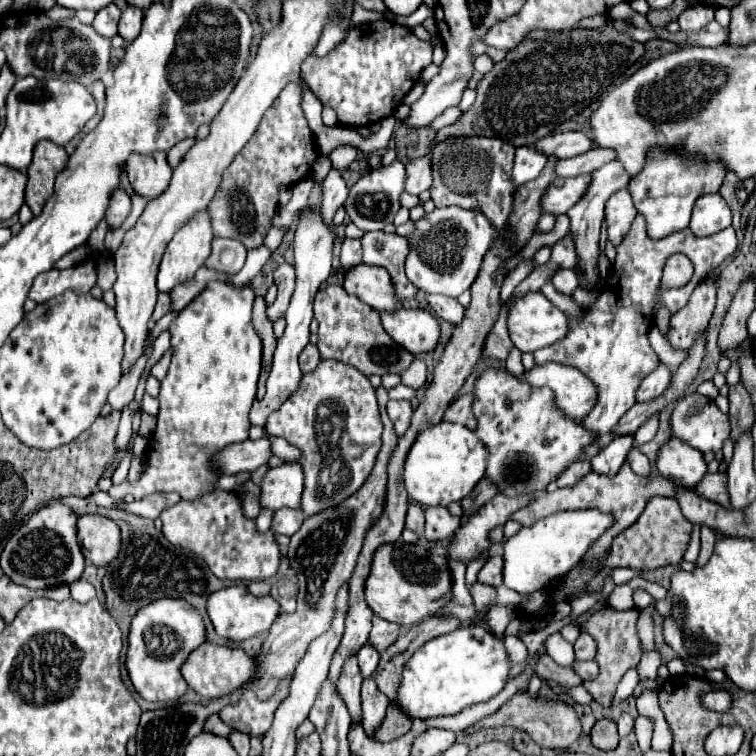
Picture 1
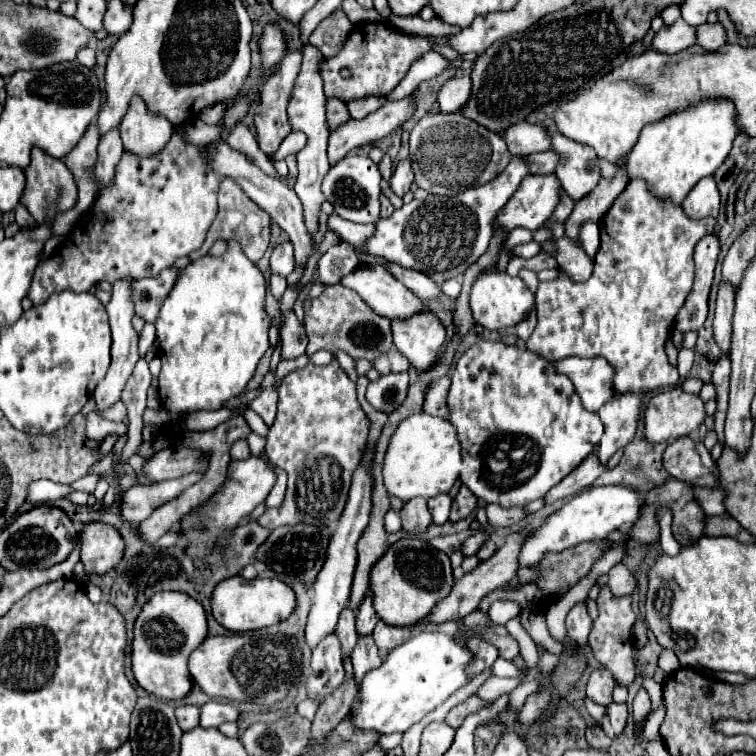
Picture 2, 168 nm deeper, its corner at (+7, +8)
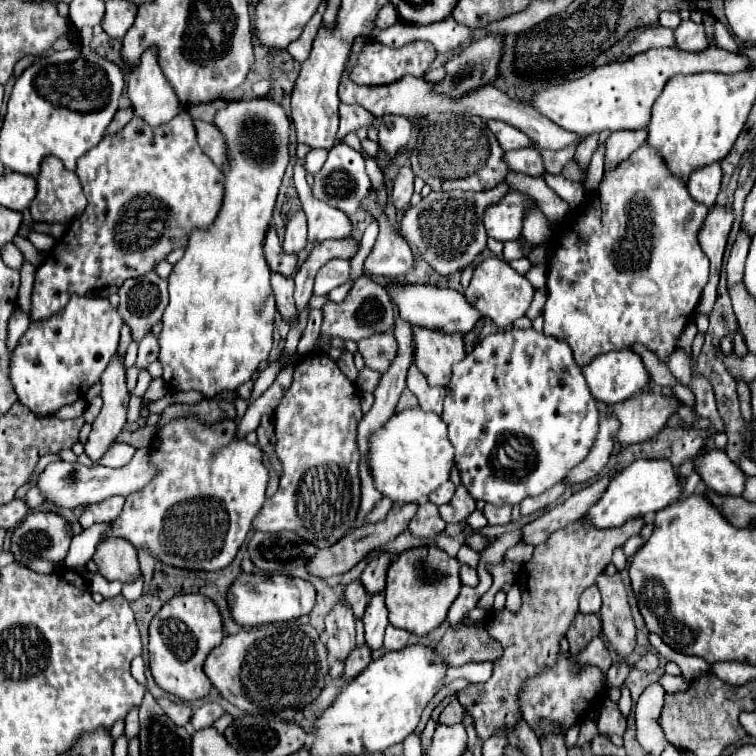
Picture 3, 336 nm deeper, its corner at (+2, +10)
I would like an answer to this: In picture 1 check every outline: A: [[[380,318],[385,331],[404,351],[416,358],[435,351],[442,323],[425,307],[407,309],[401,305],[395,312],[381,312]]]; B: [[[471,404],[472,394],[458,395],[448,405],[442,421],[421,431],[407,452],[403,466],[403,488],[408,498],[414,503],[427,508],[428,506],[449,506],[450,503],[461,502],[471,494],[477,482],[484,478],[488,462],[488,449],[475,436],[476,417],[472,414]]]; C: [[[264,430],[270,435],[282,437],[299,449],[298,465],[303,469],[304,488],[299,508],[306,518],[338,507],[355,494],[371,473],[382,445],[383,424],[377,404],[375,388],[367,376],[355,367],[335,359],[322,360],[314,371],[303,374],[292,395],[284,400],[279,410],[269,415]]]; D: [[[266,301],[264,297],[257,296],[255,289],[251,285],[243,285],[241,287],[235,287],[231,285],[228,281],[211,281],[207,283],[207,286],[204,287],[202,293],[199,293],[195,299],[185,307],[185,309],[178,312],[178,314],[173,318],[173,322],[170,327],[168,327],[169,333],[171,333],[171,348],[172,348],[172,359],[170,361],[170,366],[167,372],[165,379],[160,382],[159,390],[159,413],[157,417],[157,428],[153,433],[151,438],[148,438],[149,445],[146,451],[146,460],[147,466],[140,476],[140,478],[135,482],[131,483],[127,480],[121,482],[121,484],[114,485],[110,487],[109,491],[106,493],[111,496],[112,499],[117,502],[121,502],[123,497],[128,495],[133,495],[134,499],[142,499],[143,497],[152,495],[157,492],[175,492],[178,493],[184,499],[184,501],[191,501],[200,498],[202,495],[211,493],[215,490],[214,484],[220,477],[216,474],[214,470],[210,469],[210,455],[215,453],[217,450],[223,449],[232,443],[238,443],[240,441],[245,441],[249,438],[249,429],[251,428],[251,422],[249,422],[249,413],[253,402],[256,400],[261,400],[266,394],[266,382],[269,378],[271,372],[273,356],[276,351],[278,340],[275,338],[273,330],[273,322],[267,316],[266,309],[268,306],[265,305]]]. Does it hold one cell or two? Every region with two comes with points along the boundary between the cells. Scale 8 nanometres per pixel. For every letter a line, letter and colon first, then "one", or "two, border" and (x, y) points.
A: one
B: two, border (442, 420), (458, 422), (473, 430)
C: one
D: two, border (258, 296), (253, 301), (251, 316), (262, 343), (256, 399)

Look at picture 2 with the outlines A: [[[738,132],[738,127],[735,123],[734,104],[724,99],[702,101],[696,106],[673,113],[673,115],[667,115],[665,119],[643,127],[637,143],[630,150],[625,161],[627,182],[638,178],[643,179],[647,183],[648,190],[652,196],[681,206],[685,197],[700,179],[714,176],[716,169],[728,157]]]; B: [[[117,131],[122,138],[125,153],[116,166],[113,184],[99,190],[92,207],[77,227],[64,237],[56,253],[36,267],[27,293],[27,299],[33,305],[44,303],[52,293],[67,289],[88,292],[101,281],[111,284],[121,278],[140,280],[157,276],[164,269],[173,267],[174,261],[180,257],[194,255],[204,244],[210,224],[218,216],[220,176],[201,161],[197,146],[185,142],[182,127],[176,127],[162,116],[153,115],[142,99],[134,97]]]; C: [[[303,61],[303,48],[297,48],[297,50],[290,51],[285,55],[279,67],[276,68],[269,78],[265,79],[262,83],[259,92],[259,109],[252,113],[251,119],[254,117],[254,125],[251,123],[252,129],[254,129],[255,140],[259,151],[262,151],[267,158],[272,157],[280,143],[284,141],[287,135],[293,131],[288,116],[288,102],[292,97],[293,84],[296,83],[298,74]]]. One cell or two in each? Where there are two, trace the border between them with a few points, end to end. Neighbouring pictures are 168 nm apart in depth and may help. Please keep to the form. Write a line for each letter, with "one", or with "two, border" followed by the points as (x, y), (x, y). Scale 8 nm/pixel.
A: one
B: two, border (176, 127), (163, 149), (153, 155), (137, 157), (134, 154), (125, 152)
C: one

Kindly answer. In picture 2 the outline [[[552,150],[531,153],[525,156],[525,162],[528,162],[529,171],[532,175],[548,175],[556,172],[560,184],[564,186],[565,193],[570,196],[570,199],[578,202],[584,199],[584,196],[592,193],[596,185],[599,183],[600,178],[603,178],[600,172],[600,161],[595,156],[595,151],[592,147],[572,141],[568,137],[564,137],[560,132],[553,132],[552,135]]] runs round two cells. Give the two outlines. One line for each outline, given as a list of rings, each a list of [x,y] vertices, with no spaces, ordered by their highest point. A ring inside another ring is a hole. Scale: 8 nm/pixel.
[[[557,131],[553,132],[551,145],[552,150],[561,155],[555,172],[565,193],[575,202],[584,199],[584,196],[592,193],[600,178],[603,178],[595,151]]]
[[[554,150],[531,153],[531,155],[525,156],[525,162],[528,162],[529,171],[531,171],[532,175],[554,173],[560,159],[561,155]]]

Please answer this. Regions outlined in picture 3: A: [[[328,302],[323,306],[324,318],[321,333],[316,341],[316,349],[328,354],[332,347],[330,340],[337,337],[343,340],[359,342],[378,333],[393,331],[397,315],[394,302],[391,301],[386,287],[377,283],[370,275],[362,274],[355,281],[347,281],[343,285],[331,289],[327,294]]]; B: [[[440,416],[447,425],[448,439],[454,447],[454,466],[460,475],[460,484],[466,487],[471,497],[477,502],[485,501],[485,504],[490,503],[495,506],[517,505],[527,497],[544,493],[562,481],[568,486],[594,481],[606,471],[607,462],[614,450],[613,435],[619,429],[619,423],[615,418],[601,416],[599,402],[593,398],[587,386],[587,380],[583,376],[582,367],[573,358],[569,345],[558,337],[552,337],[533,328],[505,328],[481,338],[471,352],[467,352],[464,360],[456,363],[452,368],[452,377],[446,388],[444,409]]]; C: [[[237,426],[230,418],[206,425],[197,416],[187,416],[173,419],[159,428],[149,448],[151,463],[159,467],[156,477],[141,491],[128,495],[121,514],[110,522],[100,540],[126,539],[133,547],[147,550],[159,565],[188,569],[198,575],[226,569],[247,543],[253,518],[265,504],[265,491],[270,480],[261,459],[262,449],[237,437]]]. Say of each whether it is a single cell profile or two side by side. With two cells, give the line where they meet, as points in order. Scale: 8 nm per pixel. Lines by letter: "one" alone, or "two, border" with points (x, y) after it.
A: two, border (355, 281), (347, 294), (339, 302), (329, 301)
B: two, border (601, 416), (591, 447), (584, 458), (567, 473), (563, 480)
C: one

